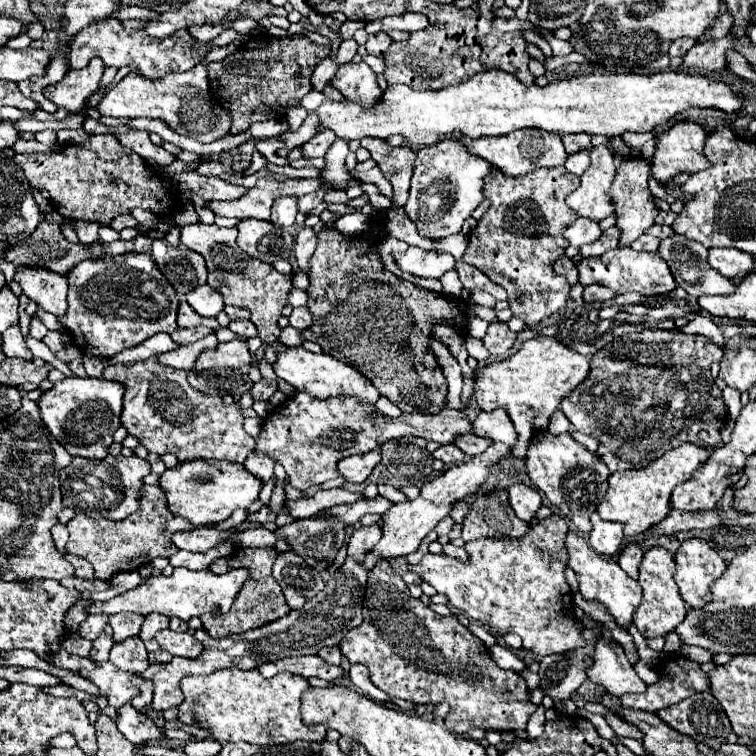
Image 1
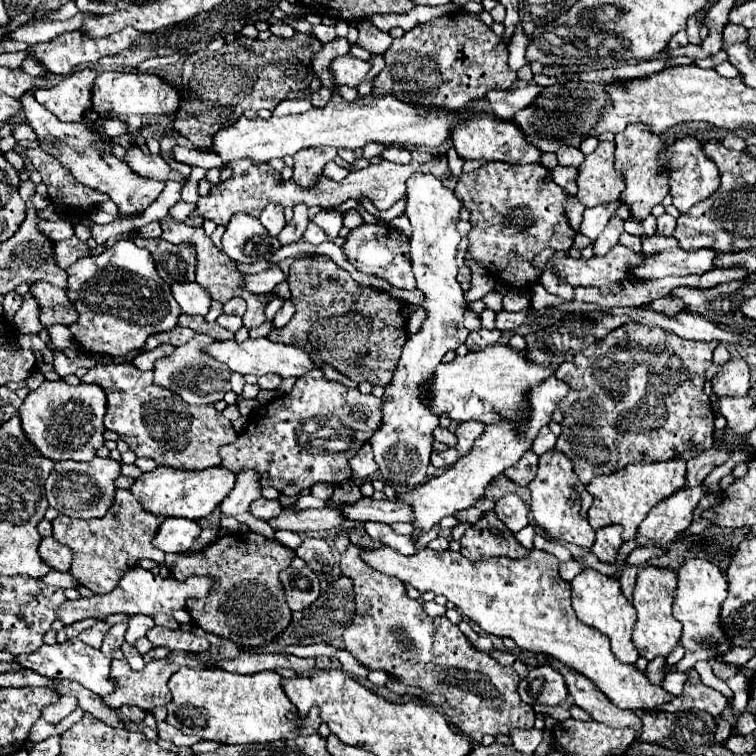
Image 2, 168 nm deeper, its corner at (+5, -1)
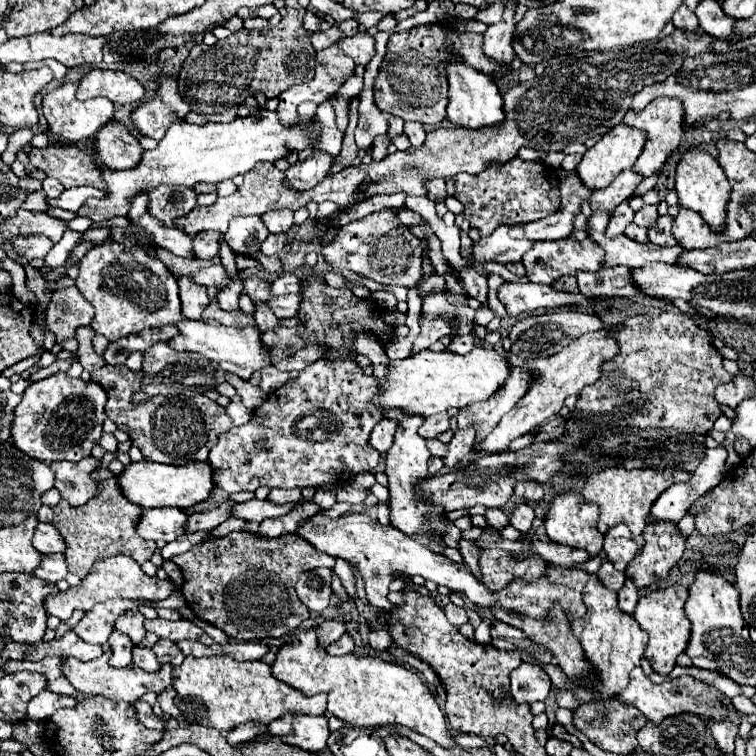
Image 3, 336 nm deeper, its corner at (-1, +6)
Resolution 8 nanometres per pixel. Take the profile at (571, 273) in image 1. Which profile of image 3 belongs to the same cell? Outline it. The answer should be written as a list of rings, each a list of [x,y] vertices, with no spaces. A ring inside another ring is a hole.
[[[563,276],[563,278],[559,278],[557,282],[553,282],[553,288],[561,290],[561,292],[569,292],[569,294],[577,294],[579,292],[575,276]]]

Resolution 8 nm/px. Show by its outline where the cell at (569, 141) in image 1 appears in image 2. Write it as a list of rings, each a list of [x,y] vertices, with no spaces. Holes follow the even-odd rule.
[[[561,147],[559,153],[557,153],[557,159],[559,159],[559,165],[573,165],[573,167],[579,167],[585,159],[583,151],[579,147]]]

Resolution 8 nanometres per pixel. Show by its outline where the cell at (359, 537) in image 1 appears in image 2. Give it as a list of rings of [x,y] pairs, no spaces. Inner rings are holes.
[[[351,543],[341,557],[341,571],[353,579],[357,603],[357,615],[343,633],[345,651],[365,669],[385,671],[405,685],[443,695],[447,699],[443,705],[445,717],[459,733],[473,741],[481,741],[483,735],[507,735],[513,727],[531,729],[535,711],[519,701],[519,675],[475,649],[447,617],[427,617],[423,605],[407,595],[401,581],[371,569],[363,561],[363,549],[359,543]]]

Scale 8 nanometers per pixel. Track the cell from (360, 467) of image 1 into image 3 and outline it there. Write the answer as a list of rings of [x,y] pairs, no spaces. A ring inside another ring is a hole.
[[[383,418],[371,432],[371,438],[369,438],[369,444],[373,448],[377,448],[381,454],[385,454],[391,444],[393,444],[393,434],[397,430],[397,422],[389,420],[389,418]]]

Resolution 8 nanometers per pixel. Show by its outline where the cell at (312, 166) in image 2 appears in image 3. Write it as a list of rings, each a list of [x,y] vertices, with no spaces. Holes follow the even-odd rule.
[[[315,152],[311,158],[297,162],[289,170],[285,170],[285,186],[301,190],[301,192],[311,190],[327,176],[331,162],[333,162],[331,154]]]

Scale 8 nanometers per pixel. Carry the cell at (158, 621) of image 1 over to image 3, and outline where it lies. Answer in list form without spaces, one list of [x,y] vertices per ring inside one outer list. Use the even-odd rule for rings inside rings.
[[[127,610],[125,614],[121,614],[121,616],[117,618],[115,628],[121,630],[123,634],[127,634],[133,644],[141,644],[141,640],[143,640],[145,634],[147,634],[147,630],[143,628],[143,622],[145,622],[145,618],[143,618],[141,612],[131,612],[131,610]]]

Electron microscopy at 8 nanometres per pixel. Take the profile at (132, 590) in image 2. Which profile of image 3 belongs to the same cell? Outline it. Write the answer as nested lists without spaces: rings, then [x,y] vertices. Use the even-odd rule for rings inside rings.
[[[113,556],[113,558],[103,558],[101,562],[93,564],[93,570],[87,578],[81,580],[81,586],[71,586],[65,592],[57,592],[55,596],[51,594],[49,598],[45,598],[45,612],[49,612],[51,616],[57,616],[59,620],[67,620],[73,610],[91,610],[97,602],[109,600],[109,598],[127,598],[127,600],[139,600],[139,598],[147,598],[147,600],[163,600],[167,596],[171,596],[175,584],[171,580],[159,580],[159,578],[149,578],[143,574],[141,566],[131,560],[129,556]]]

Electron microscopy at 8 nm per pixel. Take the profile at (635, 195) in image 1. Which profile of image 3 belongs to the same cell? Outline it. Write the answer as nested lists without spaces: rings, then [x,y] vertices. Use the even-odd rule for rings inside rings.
[[[655,98],[641,112],[627,110],[625,122],[631,124],[631,126],[637,126],[637,128],[647,130],[647,144],[645,144],[641,156],[637,158],[635,166],[633,166],[635,172],[639,172],[641,176],[651,176],[651,174],[655,174],[667,162],[667,158],[679,146],[679,140],[683,136],[683,128],[681,128],[683,120],[685,120],[685,110],[683,110],[681,102],[677,102],[677,98]]]

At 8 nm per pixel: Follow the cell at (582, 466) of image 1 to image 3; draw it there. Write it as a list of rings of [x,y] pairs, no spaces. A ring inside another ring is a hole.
[[[567,492],[549,504],[545,530],[551,542],[581,548],[589,556],[597,556],[603,546],[603,534],[597,530],[599,508],[585,504],[581,494]]]

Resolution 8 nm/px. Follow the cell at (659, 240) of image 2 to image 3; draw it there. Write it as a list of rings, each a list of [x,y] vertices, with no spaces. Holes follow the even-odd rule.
[[[649,204],[649,206],[643,206],[639,212],[635,212],[635,224],[637,226],[645,226],[645,228],[651,228],[651,224],[655,224],[655,220],[657,220],[657,212],[655,212],[655,208],[651,210],[651,206],[655,206],[655,204]]]

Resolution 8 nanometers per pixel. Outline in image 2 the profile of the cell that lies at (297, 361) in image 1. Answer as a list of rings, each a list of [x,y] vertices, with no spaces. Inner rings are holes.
[[[267,337],[247,339],[243,343],[235,343],[235,339],[231,339],[231,341],[215,341],[213,345],[207,347],[207,353],[213,355],[217,361],[225,363],[231,371],[237,371],[241,375],[253,373],[253,375],[261,377],[261,375],[267,375],[267,373],[275,373],[281,379],[287,379],[287,377],[303,377],[303,373],[309,373],[311,369],[315,369],[315,363],[311,361],[311,357],[303,349],[299,349],[295,345],[273,343]]]

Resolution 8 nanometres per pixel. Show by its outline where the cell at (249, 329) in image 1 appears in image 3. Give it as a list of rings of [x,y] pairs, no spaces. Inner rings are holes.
[[[231,282],[229,286],[225,286],[219,296],[217,302],[223,310],[237,310],[239,308],[239,292],[241,292],[241,282]]]

